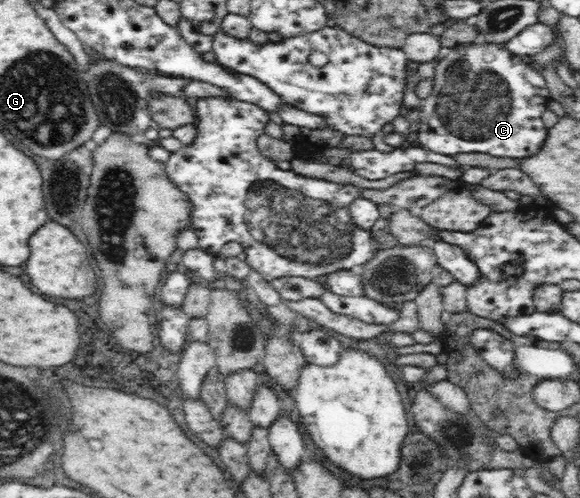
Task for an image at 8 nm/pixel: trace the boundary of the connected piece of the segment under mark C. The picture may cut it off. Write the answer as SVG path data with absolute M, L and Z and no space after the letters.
M475 42L442 50L435 65L433 91L421 101L417 141L423 148L443 155L482 153L498 158L524 158L535 155L545 143L547 128L541 115L551 100L544 76L528 62L494 43Z

